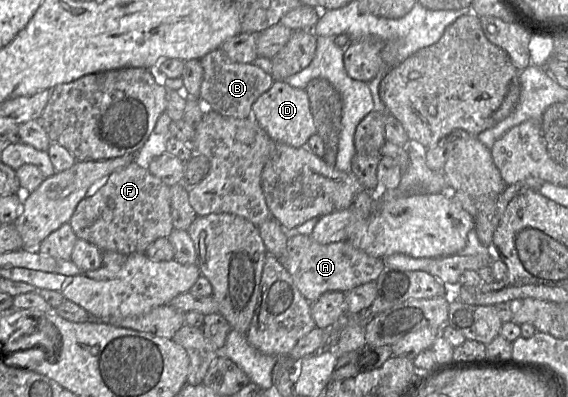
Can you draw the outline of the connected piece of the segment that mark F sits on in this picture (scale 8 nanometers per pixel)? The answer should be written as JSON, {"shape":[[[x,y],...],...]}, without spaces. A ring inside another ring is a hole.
{"shape":[[[136,163],[111,173],[82,199],[70,221],[78,239],[101,251],[123,255],[143,253],[156,239],[168,237],[174,229],[171,219],[170,186]]]}

